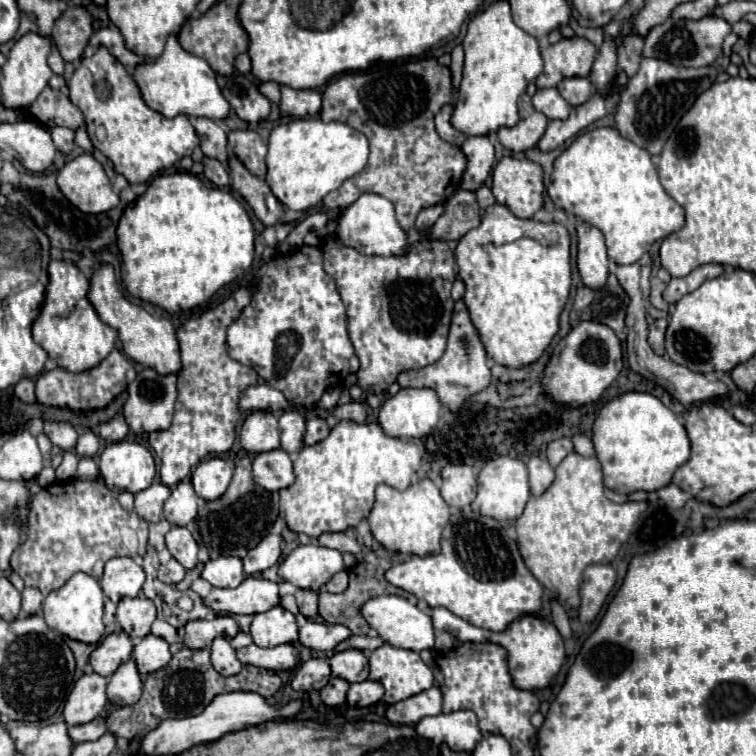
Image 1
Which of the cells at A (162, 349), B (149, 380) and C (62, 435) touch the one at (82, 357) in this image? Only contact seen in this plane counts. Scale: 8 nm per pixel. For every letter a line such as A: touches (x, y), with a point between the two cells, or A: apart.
A: touches (98, 314)
B: apart
C: apart

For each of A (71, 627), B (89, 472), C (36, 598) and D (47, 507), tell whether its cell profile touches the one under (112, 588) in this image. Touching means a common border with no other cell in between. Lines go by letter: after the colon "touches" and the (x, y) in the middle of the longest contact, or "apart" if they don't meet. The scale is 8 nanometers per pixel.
A: touches (102, 589)
B: apart
C: apart
D: touches (115, 557)

